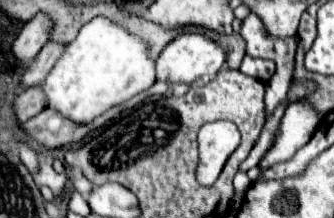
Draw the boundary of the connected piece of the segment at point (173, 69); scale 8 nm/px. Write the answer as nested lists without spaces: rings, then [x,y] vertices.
[[[203,34],[177,36],[157,58],[157,80],[165,84],[193,84],[203,76],[215,76],[225,64],[225,50]]]

